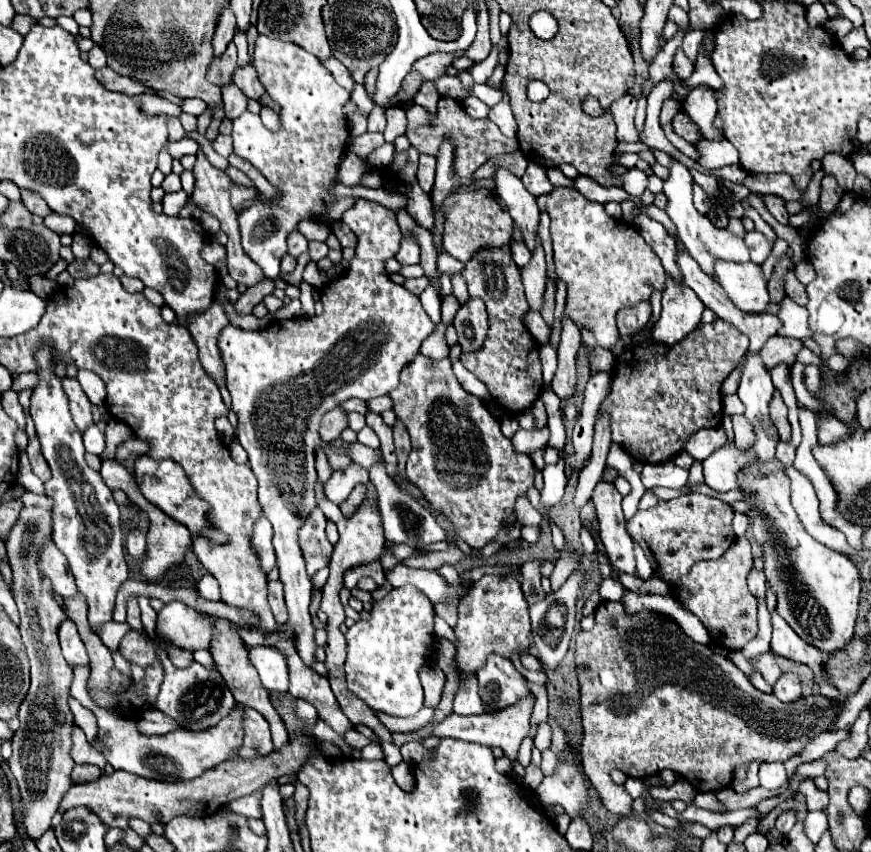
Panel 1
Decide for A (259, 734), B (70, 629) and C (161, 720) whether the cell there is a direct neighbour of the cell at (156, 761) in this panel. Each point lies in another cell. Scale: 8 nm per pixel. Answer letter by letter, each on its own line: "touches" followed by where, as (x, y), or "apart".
A: touches (242, 731)
B: touches (81, 666)
C: touches (154, 734)

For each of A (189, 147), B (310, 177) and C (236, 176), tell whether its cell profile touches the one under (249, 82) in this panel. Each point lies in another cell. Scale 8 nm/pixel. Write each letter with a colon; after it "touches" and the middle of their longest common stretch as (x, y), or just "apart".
A: apart
B: touches (257, 76)
C: apart

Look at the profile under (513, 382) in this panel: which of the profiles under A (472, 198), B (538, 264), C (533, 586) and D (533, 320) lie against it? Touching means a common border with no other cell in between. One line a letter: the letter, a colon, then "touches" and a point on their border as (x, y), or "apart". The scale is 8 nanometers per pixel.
A: touches (487, 247)
B: touches (523, 288)
C: apart
D: touches (527, 328)

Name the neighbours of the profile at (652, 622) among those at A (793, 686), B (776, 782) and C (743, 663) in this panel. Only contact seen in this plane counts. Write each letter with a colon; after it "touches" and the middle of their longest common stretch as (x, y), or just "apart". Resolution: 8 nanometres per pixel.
A: touches (784, 702)
B: touches (773, 761)
C: touches (737, 667)

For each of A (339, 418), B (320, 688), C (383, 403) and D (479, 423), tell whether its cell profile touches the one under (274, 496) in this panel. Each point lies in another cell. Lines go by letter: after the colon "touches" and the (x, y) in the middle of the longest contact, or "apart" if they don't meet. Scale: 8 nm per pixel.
A: touches (320, 424)
B: touches (299, 655)
C: touches (376, 396)
D: touches (399, 373)

